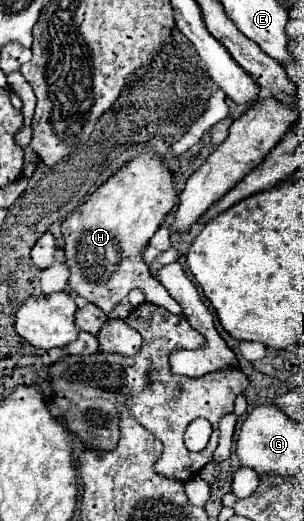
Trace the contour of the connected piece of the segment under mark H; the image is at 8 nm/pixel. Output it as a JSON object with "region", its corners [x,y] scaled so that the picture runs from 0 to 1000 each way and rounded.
{"region":[[[484,290],[424,309],[201,432],[214,459],[207,482],[234,520],[227,555],[332,589],[345,601],[391,585],[438,555],[457,555],[477,562],[484,582],[595,605],[602,589],[569,570],[549,570],[543,551],[490,524],[457,493],[464,474],[490,466],[569,393],[569,340],[556,324],[536,321],[530,305],[503,290]]]}

